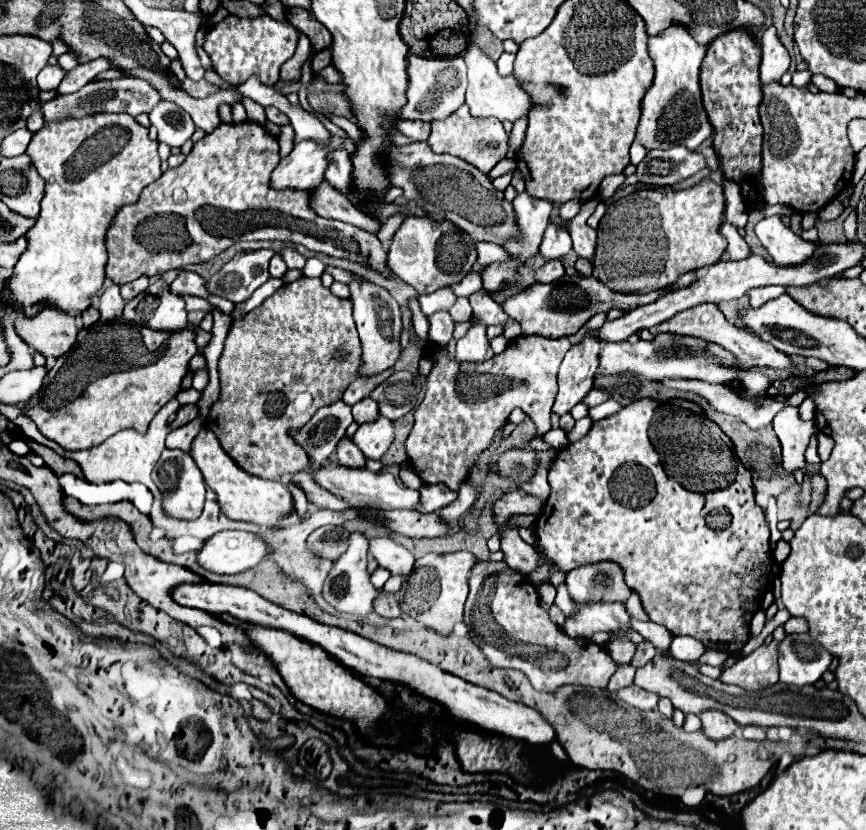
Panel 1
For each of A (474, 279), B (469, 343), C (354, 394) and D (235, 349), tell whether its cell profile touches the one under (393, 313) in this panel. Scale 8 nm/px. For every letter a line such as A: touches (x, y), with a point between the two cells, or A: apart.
A: apart
B: apart
C: touches (375, 375)
D: touches (358, 336)

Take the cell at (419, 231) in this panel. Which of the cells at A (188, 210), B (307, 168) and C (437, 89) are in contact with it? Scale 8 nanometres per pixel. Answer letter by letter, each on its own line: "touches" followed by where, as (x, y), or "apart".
A: touches (388, 266)
B: apart
C: apart

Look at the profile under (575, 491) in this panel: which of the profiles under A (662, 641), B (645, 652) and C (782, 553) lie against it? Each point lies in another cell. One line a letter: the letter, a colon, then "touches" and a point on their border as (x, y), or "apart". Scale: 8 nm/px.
A: touches (662, 625)
B: apart
C: touches (772, 558)

